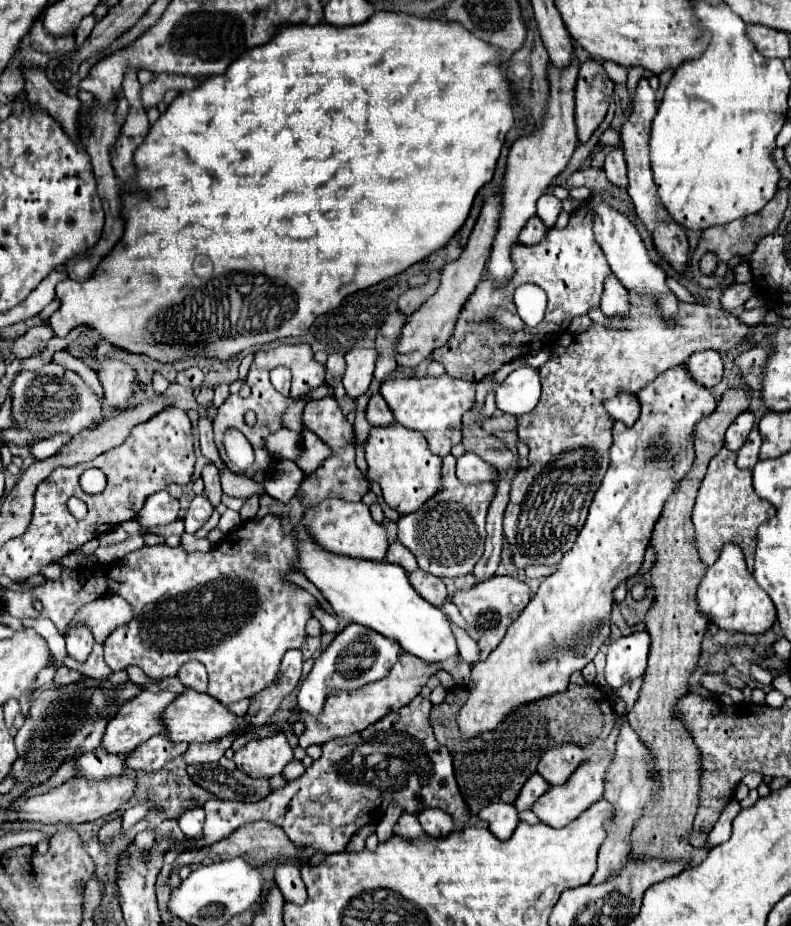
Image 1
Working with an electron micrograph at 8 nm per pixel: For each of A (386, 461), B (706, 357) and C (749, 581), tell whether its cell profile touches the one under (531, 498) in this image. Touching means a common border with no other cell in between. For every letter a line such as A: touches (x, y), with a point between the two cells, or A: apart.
A: apart
B: touches (702, 350)
C: apart

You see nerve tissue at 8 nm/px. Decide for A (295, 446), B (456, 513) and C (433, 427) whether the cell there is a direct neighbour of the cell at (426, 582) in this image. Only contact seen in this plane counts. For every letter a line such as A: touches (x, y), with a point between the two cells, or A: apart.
A: apart
B: touches (430, 573)
C: apart

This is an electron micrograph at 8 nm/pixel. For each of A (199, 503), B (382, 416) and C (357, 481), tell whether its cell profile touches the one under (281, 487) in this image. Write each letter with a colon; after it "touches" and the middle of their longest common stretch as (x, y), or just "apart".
A: apart
B: apart
C: touches (300, 484)

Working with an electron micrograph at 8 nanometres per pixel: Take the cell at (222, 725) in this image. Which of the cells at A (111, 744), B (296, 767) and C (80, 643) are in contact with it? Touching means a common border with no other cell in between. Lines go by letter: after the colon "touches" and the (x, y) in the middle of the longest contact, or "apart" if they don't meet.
A: touches (162, 713)
B: apart
C: apart

